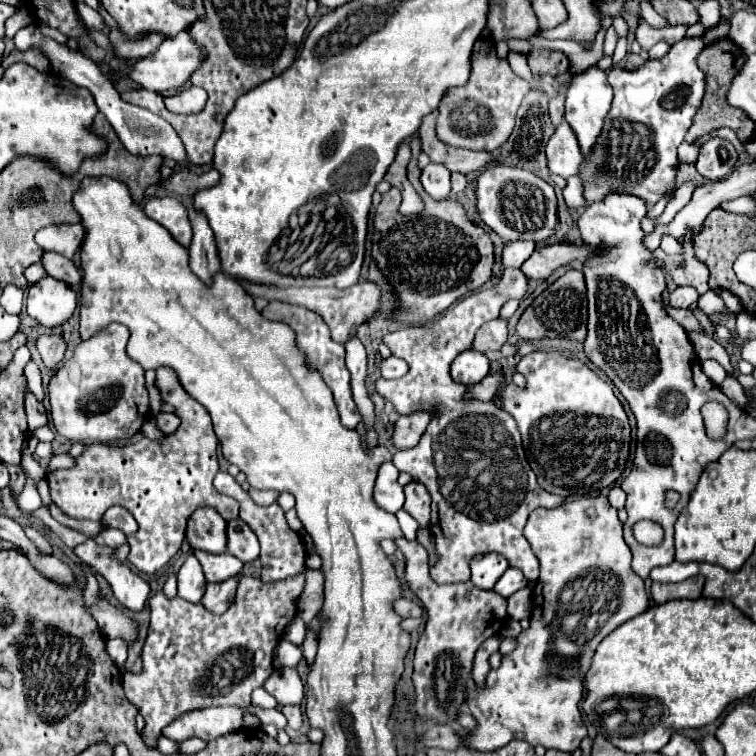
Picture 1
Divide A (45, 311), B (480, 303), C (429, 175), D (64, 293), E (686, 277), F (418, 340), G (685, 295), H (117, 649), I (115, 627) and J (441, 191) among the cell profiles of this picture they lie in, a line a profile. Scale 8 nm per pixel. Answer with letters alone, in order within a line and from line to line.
A D
B F
C J
E
G
H
I

